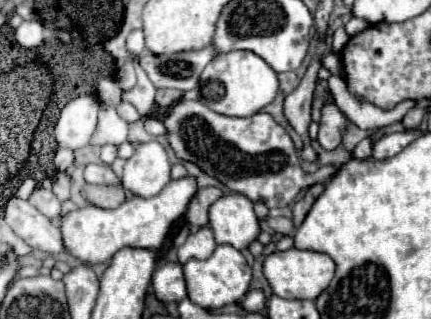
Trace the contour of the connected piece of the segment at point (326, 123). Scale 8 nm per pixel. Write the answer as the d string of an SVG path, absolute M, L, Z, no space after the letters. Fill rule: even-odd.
M325 102L321 108L321 122L317 140L326 151L334 150L342 143L342 134L346 130L347 118L335 102Z

